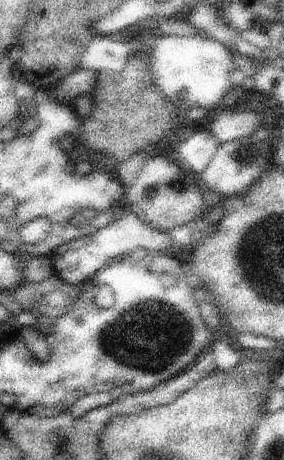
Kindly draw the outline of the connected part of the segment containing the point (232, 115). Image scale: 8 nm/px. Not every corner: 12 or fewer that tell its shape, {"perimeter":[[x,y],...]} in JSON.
{"perimeter":[[214,111],[210,130],[222,144],[253,136],[257,111]]}

